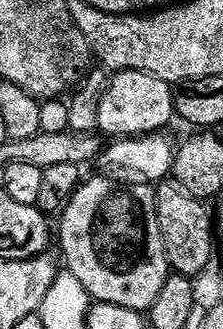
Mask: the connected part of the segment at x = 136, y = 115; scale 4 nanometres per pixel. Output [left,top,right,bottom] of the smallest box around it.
[97,71,175,139]

